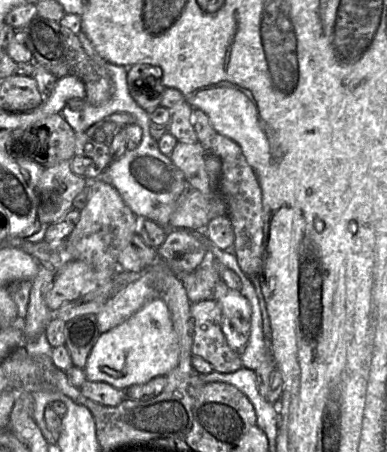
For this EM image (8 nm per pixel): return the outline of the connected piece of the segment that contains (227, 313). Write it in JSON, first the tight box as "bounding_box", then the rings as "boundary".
{"bounding_box":[212,279,250,357],"boundary":[[[221,279],[214,287],[212,298],[221,308],[221,327],[226,340],[241,357],[250,335],[250,303],[239,290],[229,288]]]}

